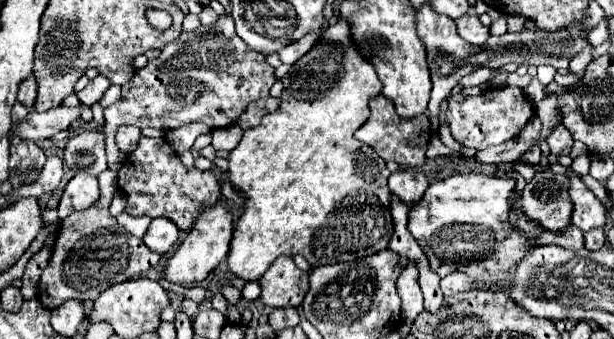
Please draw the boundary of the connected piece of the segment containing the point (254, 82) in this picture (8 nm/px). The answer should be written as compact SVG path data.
M222 17L214 27L200 27L196 33L182 33L162 49L158 59L148 61L132 81L122 85L120 101L104 109L106 151L116 153L114 133L122 125L166 131L202 121L210 129L228 127L236 123L248 103L268 97L274 83L274 67L266 63L264 55L244 47L234 31L232 17Z

